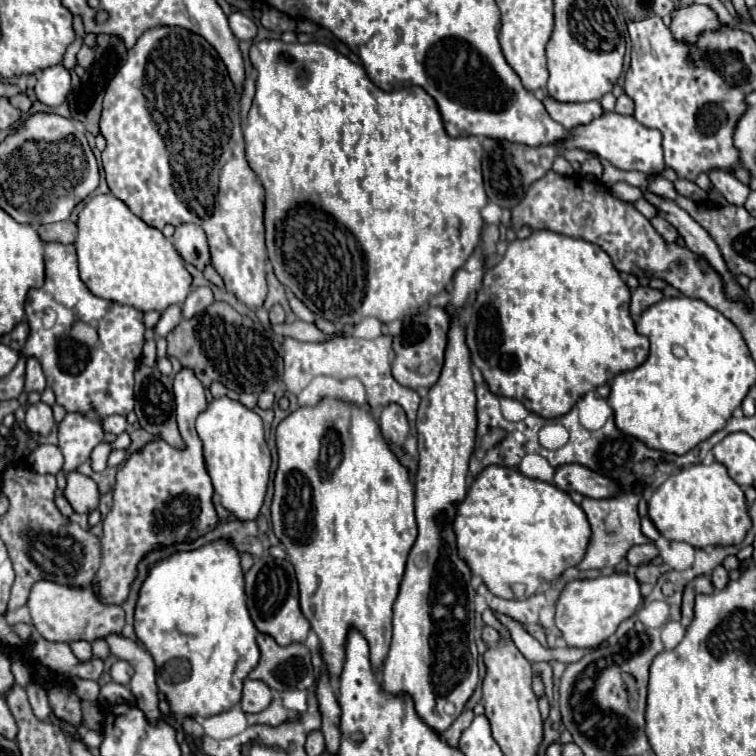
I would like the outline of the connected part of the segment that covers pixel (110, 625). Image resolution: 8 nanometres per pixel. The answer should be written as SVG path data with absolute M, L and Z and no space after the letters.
M41 580L37 584L33 584L29 600L27 600L27 608L31 614L31 626L45 638L45 640L53 640L53 642L73 642L73 640L87 640L93 642L96 639L104 639L111 632L121 632L123 624L125 624L125 612L121 606L105 606L95 593L91 585L85 588L67 588L49 580Z

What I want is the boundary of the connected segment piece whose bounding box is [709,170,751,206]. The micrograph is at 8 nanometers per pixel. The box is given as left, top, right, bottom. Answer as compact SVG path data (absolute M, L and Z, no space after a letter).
M713 170L713 172L709 172L709 178L711 178L715 190L721 192L721 196L723 196L729 204L733 204L733 206L743 206L743 204L745 204L747 196L749 196L749 192L751 192L751 188L749 188L747 184L739 182L733 174L727 174L727 172L723 172L723 170Z

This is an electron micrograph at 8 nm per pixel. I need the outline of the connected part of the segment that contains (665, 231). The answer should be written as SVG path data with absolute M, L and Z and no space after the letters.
M657 216L657 218L653 218L651 220L651 224L655 226L655 230L667 240L667 242L677 242L679 240L679 232L675 230L675 226L671 226L667 220L663 220L661 216Z

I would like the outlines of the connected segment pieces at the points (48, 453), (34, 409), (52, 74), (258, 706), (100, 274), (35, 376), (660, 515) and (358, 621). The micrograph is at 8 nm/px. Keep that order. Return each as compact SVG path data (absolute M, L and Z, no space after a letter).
M41 444L27 456L27 464L39 474L57 474L63 466L63 454L53 444Z
M45 402L31 404L31 406L27 408L25 424L27 424L27 428L29 428L33 434L47 436L47 434L53 430L53 426L55 426L55 420L53 420L51 406L47 406Z
M63 64L47 68L37 74L35 94L47 106L61 106L71 92L71 74Z
M247 678L245 680L245 686L243 686L243 698L241 698L241 710L243 712L263 712L269 704L271 704L273 696L271 696L271 690L267 688L267 684L263 684L261 680L251 680Z
M113 194L93 196L79 212L77 226L79 276L95 296L133 306L141 312L163 312L173 304L183 304L189 296L193 278L173 244L157 228L139 220Z
M35 358L27 360L27 376L25 376L25 392L43 392L47 386L47 378L41 370L41 364Z
M719 462L709 466L695 464L683 468L675 476L669 476L659 488L653 490L649 500L649 516L667 540L687 542L695 548L715 544L741 544L747 530L751 528L745 494L739 484L731 480L727 468L723 468Z
M325 398L315 408L299 408L297 412L289 414L279 426L277 426L277 450L279 450L279 468L275 474L275 496L271 504L271 520L273 520L273 532L283 544L283 550L289 554L291 564L295 566L297 582L299 582L299 602L301 612L311 624L311 630L319 638L321 658L325 660L325 668L329 678L339 678L339 672L343 670L343 640L347 640L347 632L351 628L363 632L369 648L371 648L371 666L375 672L383 666L383 660L387 658L387 644L391 644L391 604L395 602L395 596L399 594L399 584L403 580L403 568L409 556L409 550L415 544L417 536L417 524L415 524L415 492L413 482L409 480L407 470L401 466L401 462L395 458L395 454L385 444L379 424L373 418L369 408L355 408L339 400Z

